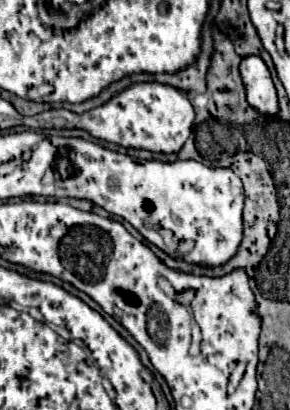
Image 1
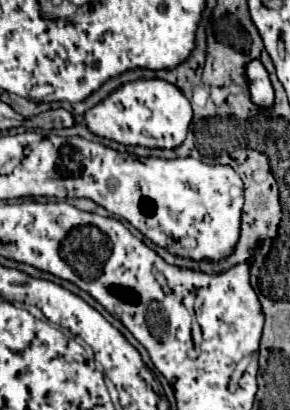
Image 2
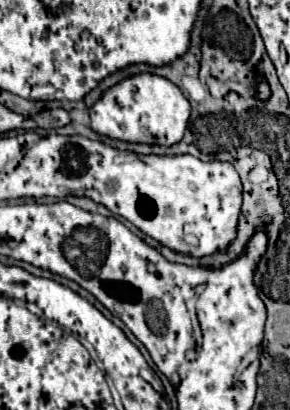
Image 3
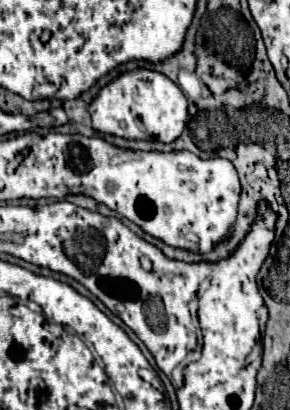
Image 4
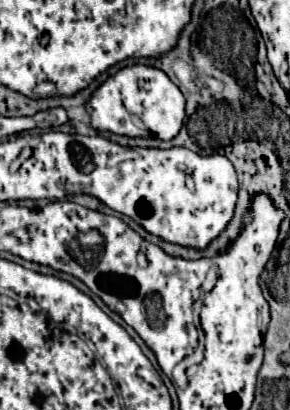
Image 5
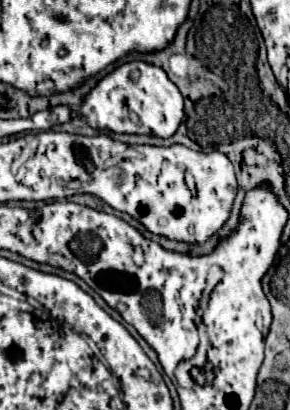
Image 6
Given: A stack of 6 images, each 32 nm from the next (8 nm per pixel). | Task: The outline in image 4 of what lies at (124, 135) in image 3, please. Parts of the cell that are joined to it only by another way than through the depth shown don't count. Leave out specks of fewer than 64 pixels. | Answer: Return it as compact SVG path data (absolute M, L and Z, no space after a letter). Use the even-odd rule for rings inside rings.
M134 70L122 74L100 90L100 94L88 106L88 112L96 132L126 140L158 140L162 144L170 144L180 138L188 124L186 96L172 80L152 70Z

